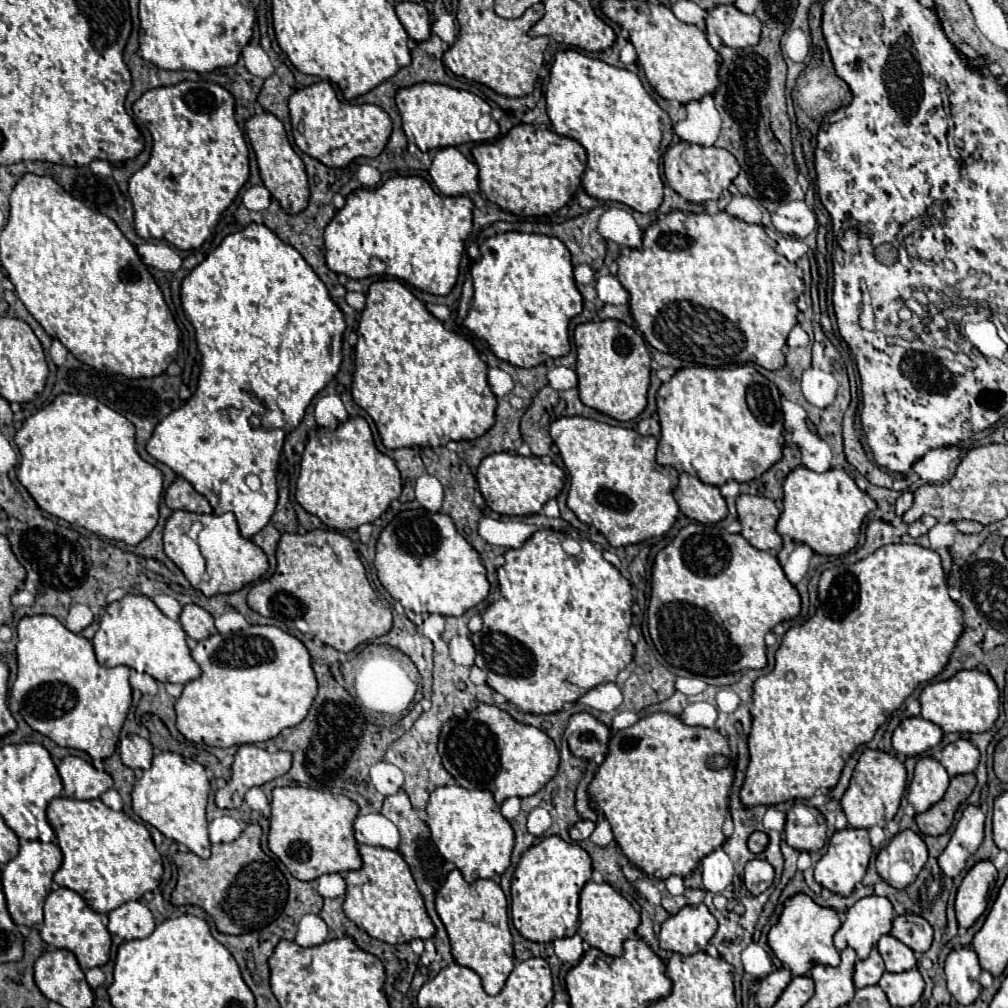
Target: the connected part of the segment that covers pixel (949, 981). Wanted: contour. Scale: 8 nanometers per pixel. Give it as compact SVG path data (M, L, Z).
M960 947L960 949L952 949L946 957L946 965L944 965L944 975L946 975L946 985L948 991L952 993L952 999L968 1005L972 1003L978 993L980 993L980 963L978 957L974 953L972 947Z

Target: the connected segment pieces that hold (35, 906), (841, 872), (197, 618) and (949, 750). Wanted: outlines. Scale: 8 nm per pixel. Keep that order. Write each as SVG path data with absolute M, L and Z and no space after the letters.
M26 841L20 845L20 853L4 865L2 869L2 887L8 903L10 917L16 925L34 927L42 923L42 905L46 895L52 887L52 877L62 863L62 851L54 843L40 843L40 841Z
M846 827L836 831L830 837L830 845L828 845L828 853L824 853L824 857L816 863L814 869L814 879L822 885L828 887L834 893L840 895L850 895L850 891L854 889L854 885L858 881L862 881L868 861L872 855L872 845L868 839L868 831L866 829L854 829L854 827Z
M192 603L184 605L182 615L180 615L180 625L186 631L186 635L196 641L202 641L202 639L210 637L212 633L216 633L214 617L206 609L192 605Z
M958 739L942 749L942 765L946 767L950 777L962 773L974 773L978 759L980 751L968 739Z

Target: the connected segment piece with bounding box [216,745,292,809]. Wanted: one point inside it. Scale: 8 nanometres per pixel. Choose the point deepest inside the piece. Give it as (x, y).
(252, 767)

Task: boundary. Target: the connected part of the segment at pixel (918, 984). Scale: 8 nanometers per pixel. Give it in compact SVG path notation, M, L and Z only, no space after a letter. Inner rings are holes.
M916 967L904 971L904 973L888 973L886 971L878 985L886 993L890 1005L898 1005L898 1007L914 1005L924 991L924 981Z

